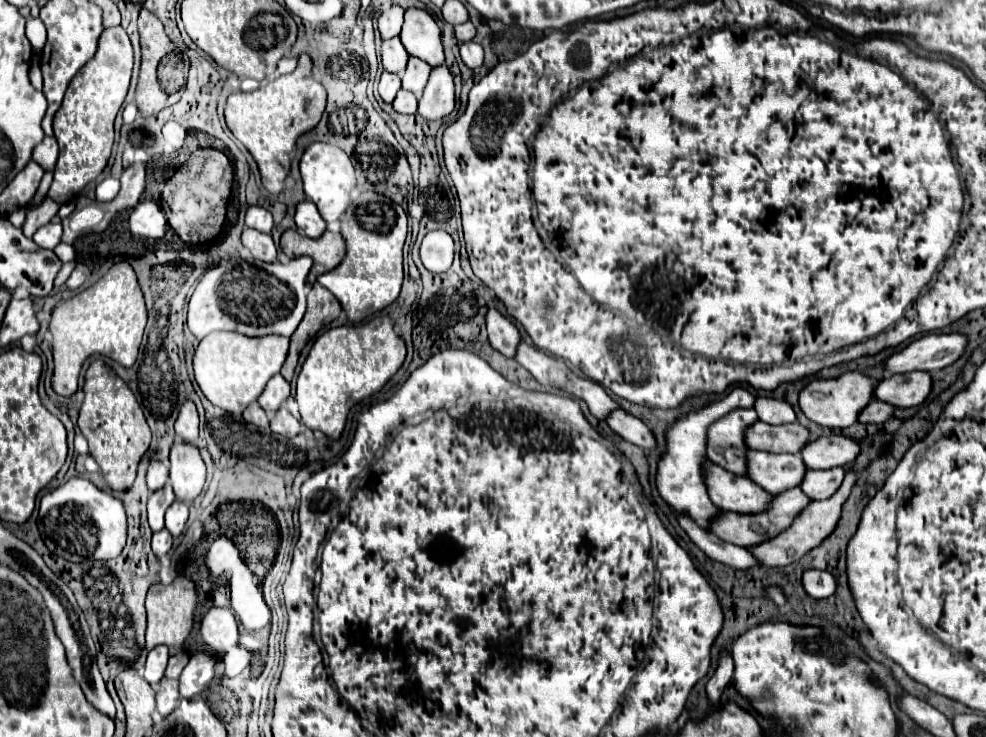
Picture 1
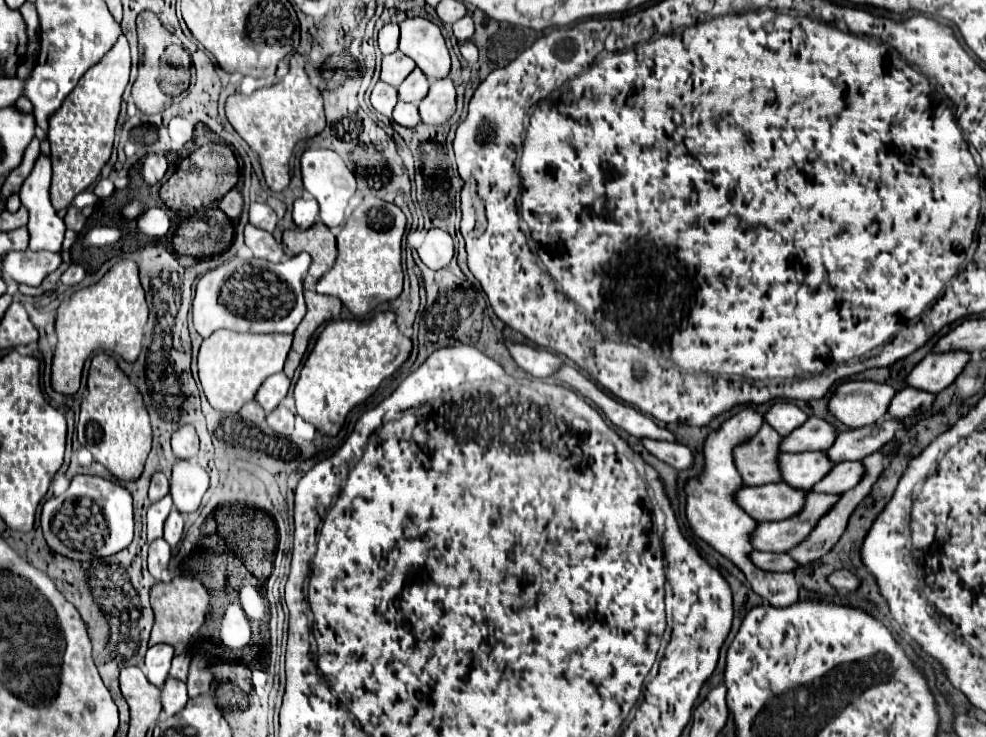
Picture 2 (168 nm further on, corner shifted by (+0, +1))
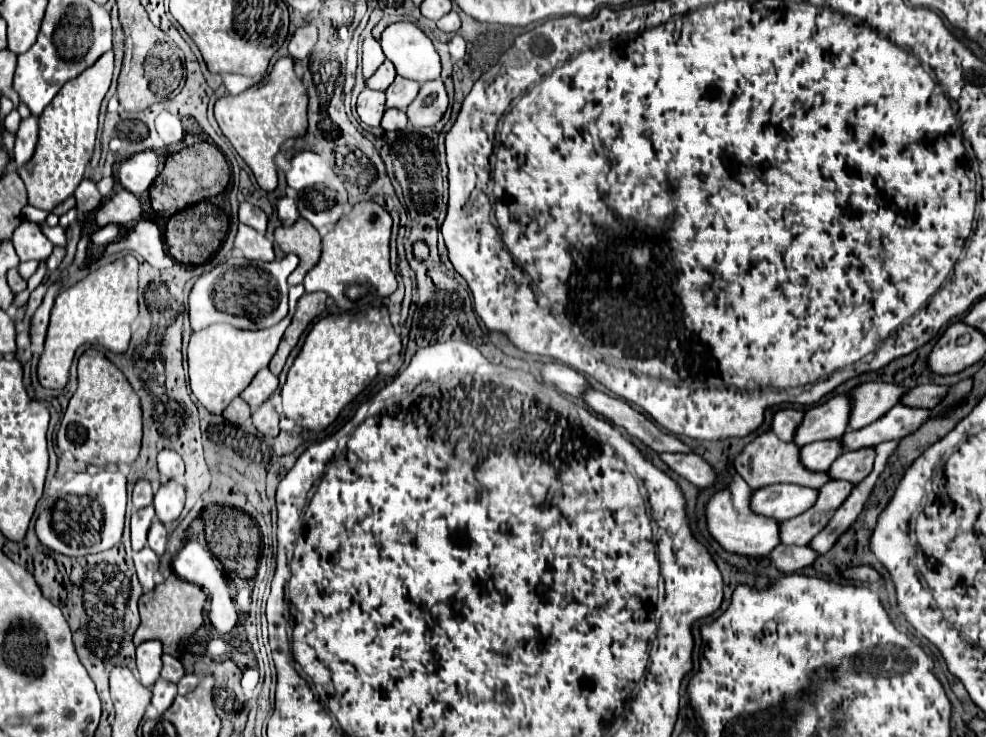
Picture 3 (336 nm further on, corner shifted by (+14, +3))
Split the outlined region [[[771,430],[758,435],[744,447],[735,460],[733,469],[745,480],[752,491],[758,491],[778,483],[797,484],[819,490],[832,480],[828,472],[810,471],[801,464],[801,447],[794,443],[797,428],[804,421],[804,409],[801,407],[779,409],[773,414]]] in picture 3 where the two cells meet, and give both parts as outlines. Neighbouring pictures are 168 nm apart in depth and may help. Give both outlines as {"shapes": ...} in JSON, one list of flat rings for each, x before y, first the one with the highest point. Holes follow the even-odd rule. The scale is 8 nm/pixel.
{"shapes":[[[801,407,779,409,773,414,771,430,781,441,794,442,797,428,804,421,804,409]],[[773,431,763,432,744,447,735,460,733,469,745,480,752,491,758,491,778,483,797,484,819,490,832,480,828,472,810,471,801,464,801,447,794,442,781,441]]]}

